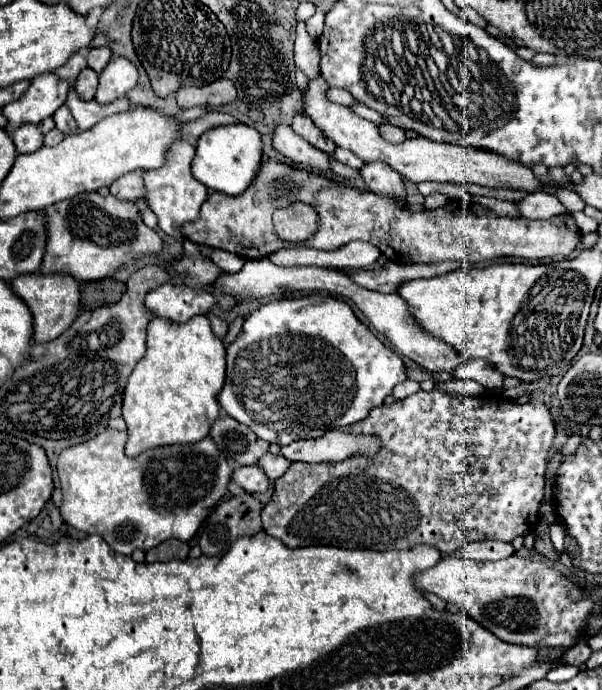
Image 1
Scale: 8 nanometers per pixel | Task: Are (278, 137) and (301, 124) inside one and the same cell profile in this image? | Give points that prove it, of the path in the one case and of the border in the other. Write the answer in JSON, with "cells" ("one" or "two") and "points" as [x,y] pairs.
{"cells":"two","points":[[291,125],[292,129],[300,137],[303,137],[310,145],[327,153],[329,156]]}

